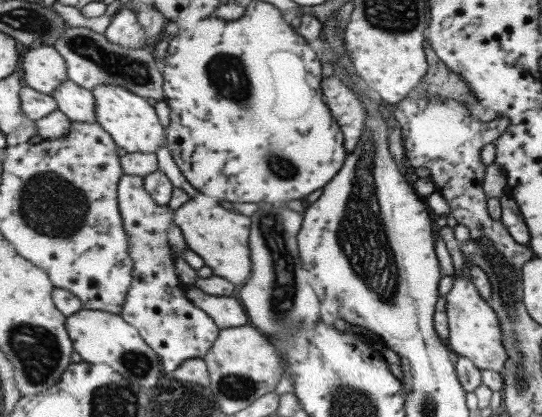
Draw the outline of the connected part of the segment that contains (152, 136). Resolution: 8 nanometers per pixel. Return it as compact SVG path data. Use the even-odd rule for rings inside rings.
M117 84L98 85L91 91L96 97L97 122L100 123L115 140L115 143L128 153L151 152L160 150L164 144L165 125L158 116L156 106L152 106L145 97L136 96L130 90Z

